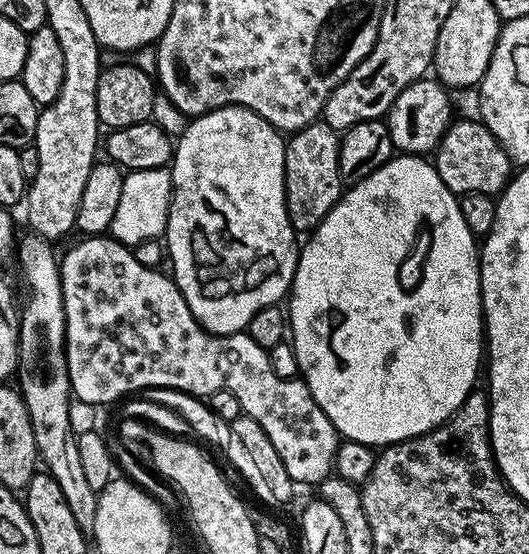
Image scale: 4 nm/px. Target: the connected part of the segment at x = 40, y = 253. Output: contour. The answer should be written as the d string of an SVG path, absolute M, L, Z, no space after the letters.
M27 233L17 243L19 255L19 271L23 274L23 283L27 286L27 300L22 300L21 314L19 315L19 365L17 368L18 390L21 392L27 415L31 419L31 432L35 438L35 450L38 458L45 466L46 474L54 477L57 485L61 485L61 493L65 496L73 518L77 520L77 529L88 537L94 536L95 522L97 521L98 494L89 486L85 477L85 465L81 465L81 453L76 432L71 432L71 382L67 368L67 334L65 333L65 305L61 297L61 281L59 280L60 260L51 252L52 244L41 236Z

